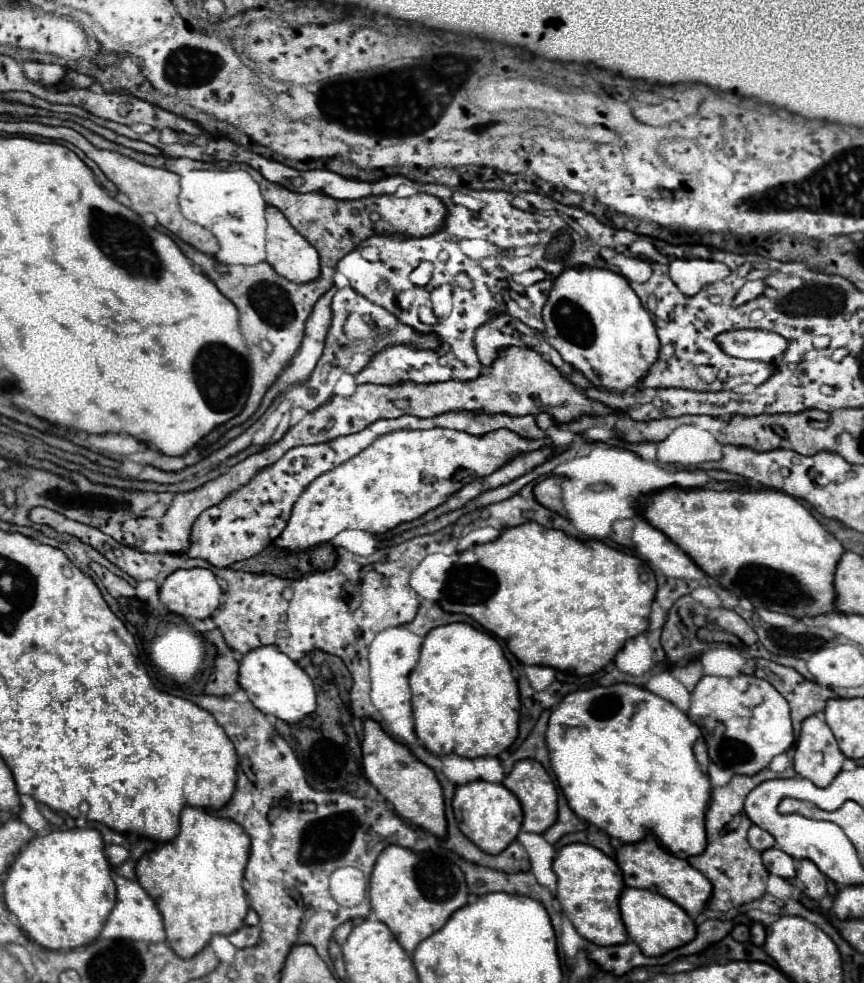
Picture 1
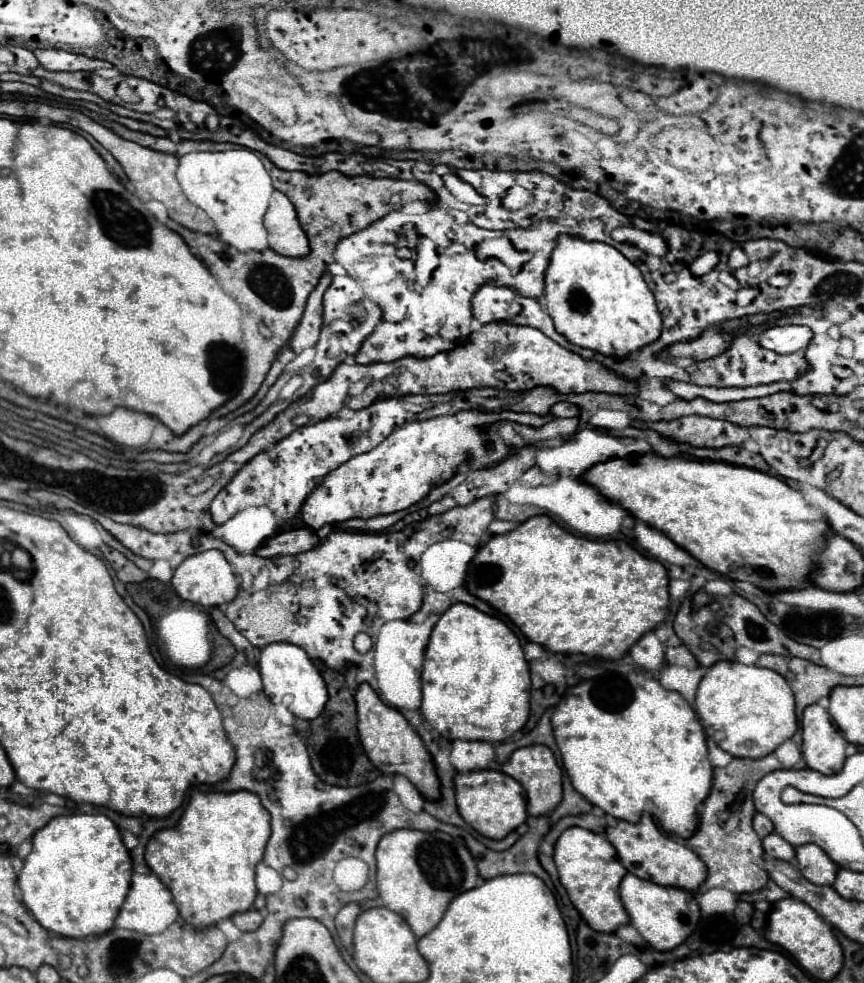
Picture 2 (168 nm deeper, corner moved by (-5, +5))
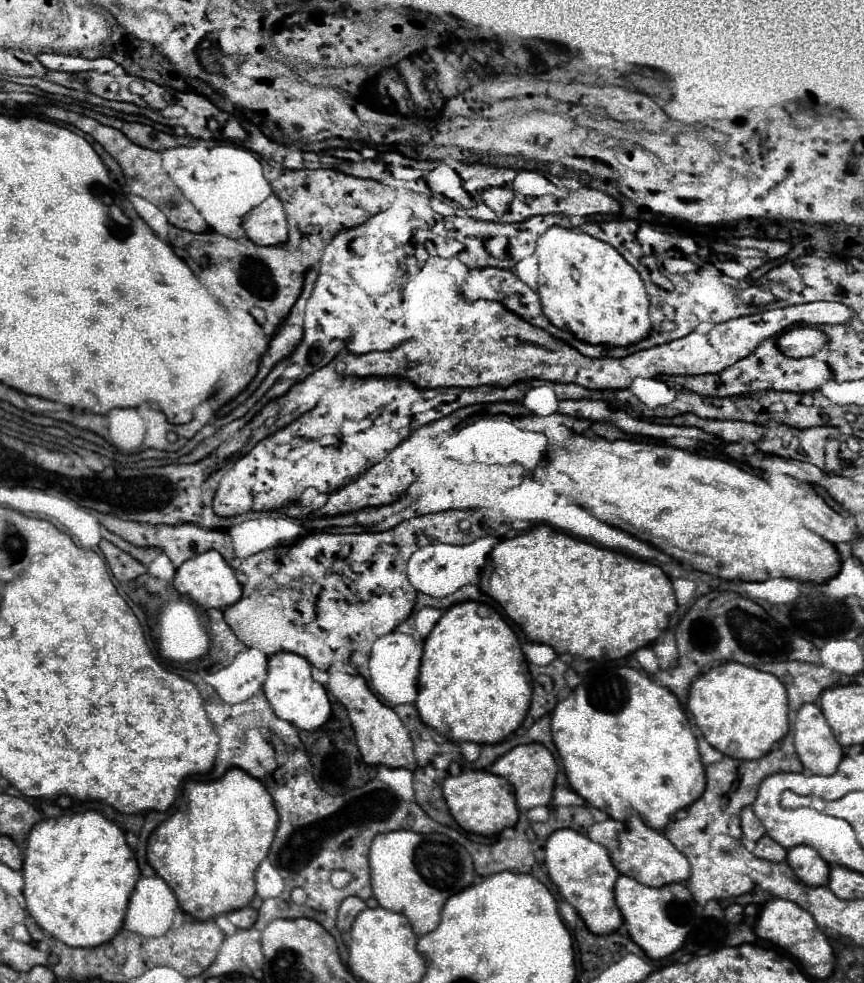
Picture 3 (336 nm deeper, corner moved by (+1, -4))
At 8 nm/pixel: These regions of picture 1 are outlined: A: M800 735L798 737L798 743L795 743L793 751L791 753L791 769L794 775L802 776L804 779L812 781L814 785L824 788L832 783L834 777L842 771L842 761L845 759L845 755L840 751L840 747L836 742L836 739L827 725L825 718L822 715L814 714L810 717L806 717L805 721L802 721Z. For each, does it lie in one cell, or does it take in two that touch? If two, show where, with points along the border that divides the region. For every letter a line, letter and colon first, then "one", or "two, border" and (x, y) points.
A: one

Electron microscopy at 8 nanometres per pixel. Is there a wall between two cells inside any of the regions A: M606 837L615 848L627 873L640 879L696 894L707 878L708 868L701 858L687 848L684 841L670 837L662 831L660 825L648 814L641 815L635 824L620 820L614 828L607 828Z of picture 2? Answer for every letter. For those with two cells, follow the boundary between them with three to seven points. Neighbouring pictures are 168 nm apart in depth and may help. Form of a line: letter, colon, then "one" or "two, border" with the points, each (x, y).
A: one

